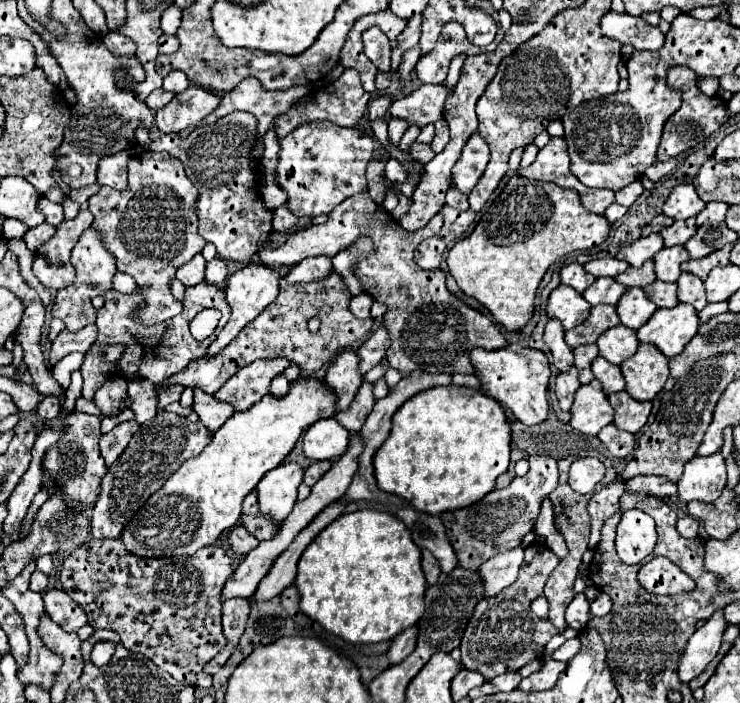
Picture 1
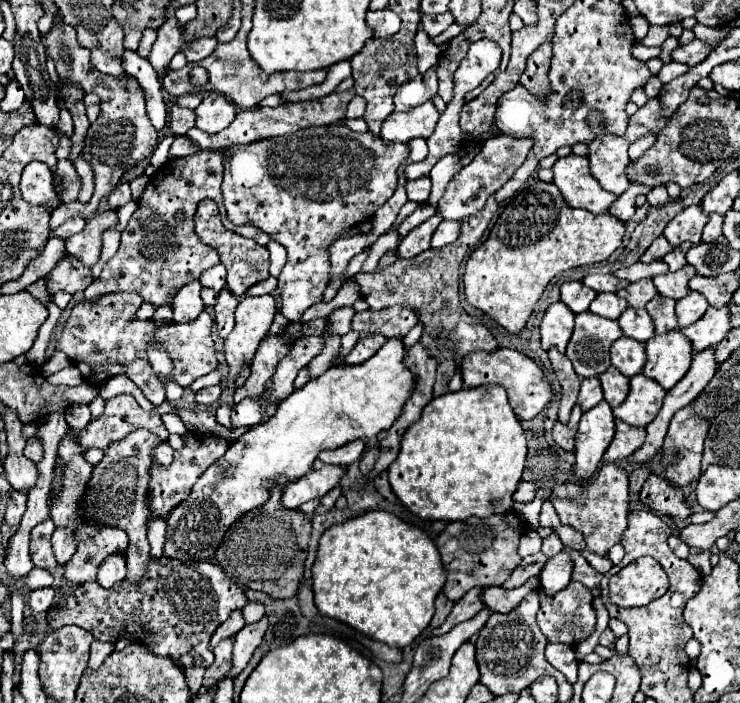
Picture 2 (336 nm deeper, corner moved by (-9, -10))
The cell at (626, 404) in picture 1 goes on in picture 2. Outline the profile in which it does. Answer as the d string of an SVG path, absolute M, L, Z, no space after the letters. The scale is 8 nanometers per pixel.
M616 420L616 434L608 450L604 452L604 462L608 460L616 462L620 458L634 454L640 448L640 444L644 444L644 438L646 438L646 428L636 428L622 420Z

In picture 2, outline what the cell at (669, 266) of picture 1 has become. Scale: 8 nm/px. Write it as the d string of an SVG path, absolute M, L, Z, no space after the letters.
M686 264L684 268L680 268L678 272L668 272L668 274L660 274L660 276L654 276L654 286L658 288L660 296L668 296L668 298L674 298L674 300L680 300L684 298L690 288L688 288L688 280L696 274L696 270Z

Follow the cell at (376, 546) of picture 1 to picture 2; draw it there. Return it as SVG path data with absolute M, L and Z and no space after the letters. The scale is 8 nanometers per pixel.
M374 510L350 518L342 524L330 526L318 546L316 562L312 566L312 590L316 608L334 620L340 620L372 640L384 642L392 648L412 644L430 624L434 616L434 598L444 586L444 570L434 542L416 526L406 524L398 516Z

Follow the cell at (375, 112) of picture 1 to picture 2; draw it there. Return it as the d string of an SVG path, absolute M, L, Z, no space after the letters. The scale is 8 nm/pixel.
M436 66L430 68L424 74L418 74L416 78L404 82L396 96L394 96L394 106L396 112L408 112L420 104L424 104L426 100L430 100L436 94L438 88L438 80L436 80Z

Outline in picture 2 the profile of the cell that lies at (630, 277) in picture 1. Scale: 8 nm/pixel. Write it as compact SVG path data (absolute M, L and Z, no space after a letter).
M638 280L638 282L628 284L624 298L628 300L630 306L644 308L656 294L658 294L658 290L656 290L656 286L654 286L652 280Z

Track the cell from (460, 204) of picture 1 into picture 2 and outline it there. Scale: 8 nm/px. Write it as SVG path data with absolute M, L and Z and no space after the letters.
M442 220L440 226L436 228L430 246L432 248L442 248L446 244L452 244L460 236L460 220Z

